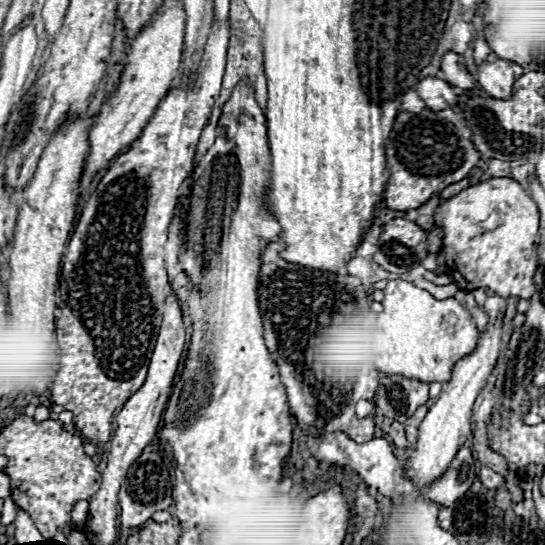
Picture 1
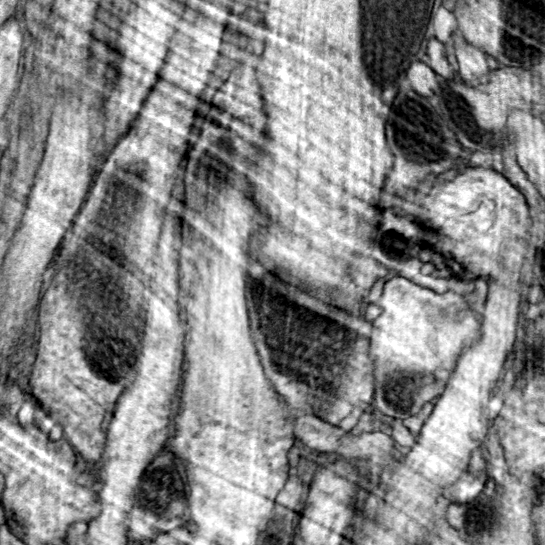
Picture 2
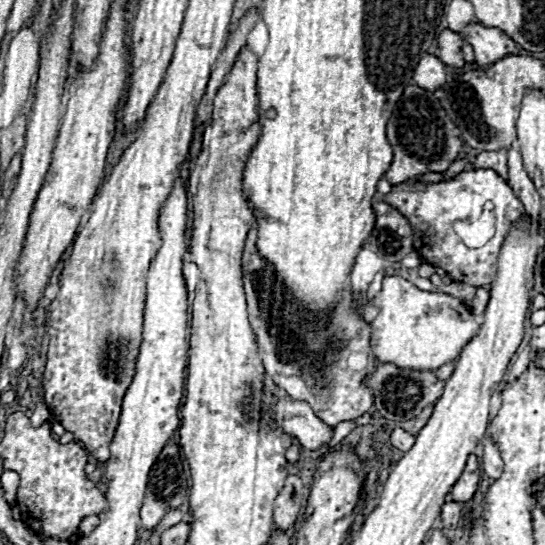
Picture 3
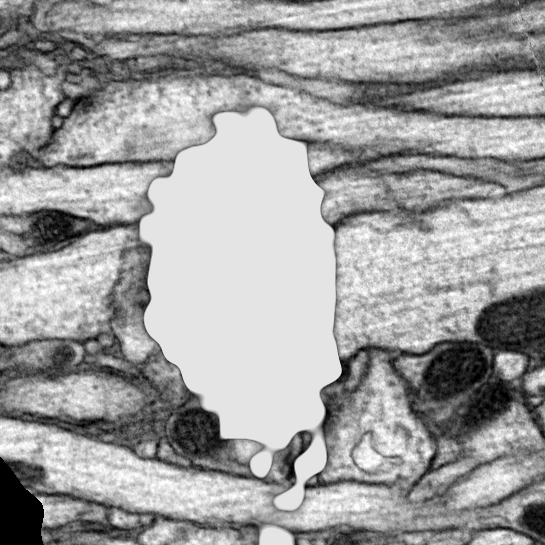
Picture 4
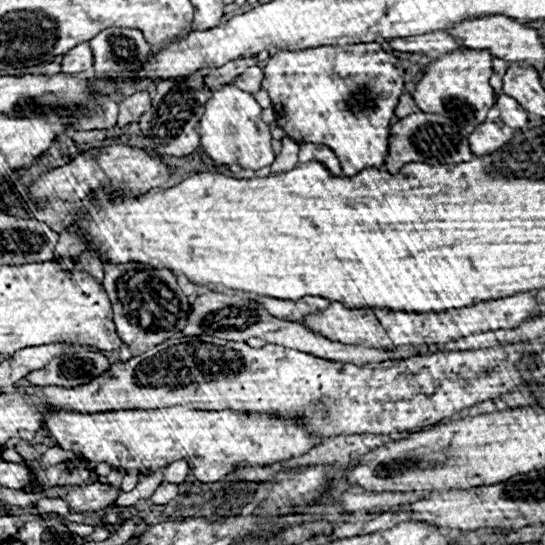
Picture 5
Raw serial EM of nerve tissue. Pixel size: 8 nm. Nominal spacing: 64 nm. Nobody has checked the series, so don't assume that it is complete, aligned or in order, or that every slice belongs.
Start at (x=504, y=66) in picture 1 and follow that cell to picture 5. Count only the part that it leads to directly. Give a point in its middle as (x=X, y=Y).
(x=524, y=82)

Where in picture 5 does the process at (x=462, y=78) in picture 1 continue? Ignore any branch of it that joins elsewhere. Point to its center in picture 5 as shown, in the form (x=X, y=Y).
(x=516, y=117)

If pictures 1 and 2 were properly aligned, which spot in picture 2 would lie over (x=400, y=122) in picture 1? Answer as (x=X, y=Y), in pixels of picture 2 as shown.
(x=397, y=104)

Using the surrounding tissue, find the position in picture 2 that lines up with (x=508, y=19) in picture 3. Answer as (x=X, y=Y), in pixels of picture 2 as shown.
(x=487, y=35)

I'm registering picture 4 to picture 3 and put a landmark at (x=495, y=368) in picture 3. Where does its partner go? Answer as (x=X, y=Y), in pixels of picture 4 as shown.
(x=243, y=513)

